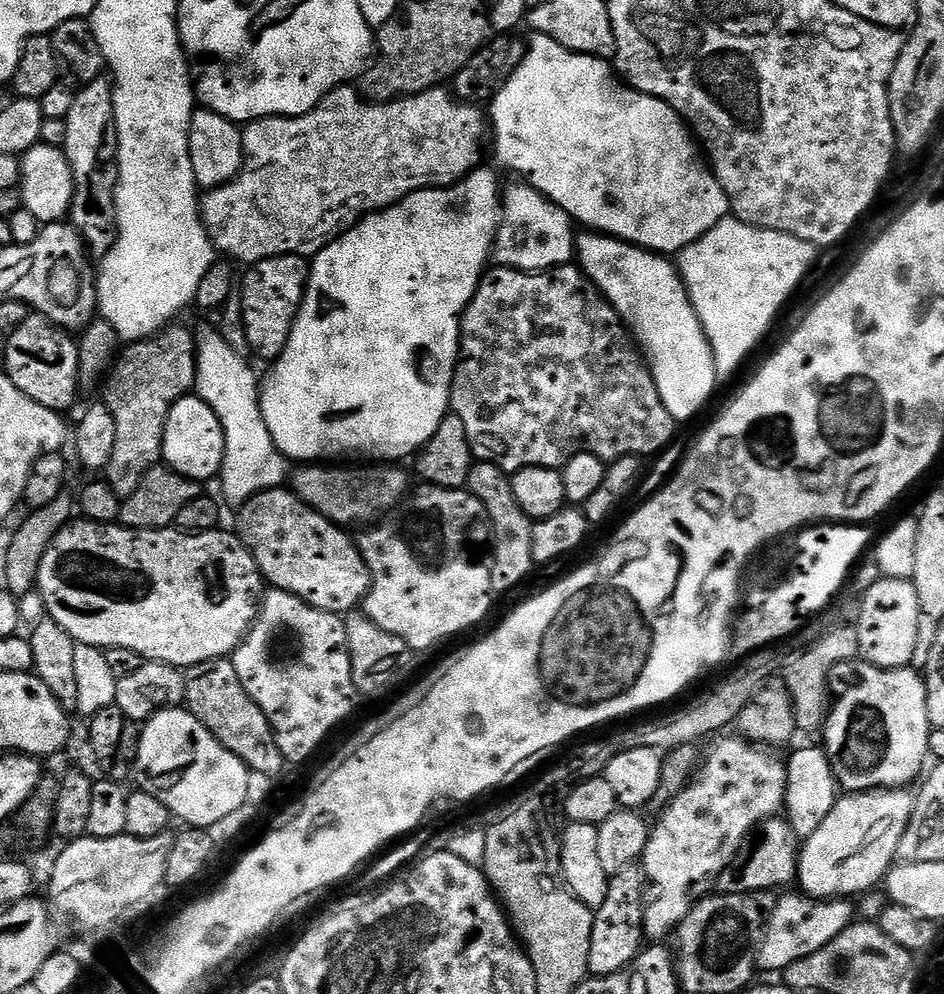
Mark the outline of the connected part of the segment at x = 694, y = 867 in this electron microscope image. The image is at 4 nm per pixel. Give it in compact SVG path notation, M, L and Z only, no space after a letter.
M725 735L717 739L708 757L703 757L694 778L683 790L663 805L660 821L651 825L646 850L640 859L640 868L647 884L644 889L643 928L645 939L662 942L680 927L693 903L707 895L722 874L722 870L736 859L752 831L764 820L779 817L784 812L788 766L771 748L752 744L739 735Z

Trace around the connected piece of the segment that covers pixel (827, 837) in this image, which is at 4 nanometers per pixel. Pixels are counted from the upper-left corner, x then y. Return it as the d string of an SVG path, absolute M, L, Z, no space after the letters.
M907 787L890 788L874 792L854 792L844 794L826 814L822 826L814 830L803 841L800 850L800 864L796 868L799 891L814 900L838 900L856 898L870 893L887 877L896 860L898 842L902 842L902 834L906 834L906 826L914 814L916 796L908 793Z

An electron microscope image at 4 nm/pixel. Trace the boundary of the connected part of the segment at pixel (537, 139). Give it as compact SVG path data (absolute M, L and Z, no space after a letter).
M536 34L531 38L533 40L528 53L517 62L516 69L512 73L509 71L503 77L502 83L497 87L490 101L490 107L492 107L490 144L492 140L493 146L496 147L496 160L502 167L517 172L520 175L517 177L521 181L538 189L545 198L556 203L563 212L572 217L577 225L584 224L580 226L605 236L615 236L617 240L625 240L628 244L635 244L637 248L646 248L649 252L657 254L679 254L682 249L693 244L698 238L702 238L702 234L706 234L717 222L729 215L728 195L717 182L711 167L702 159L697 141L688 125L669 106L667 100L660 100L657 96L628 87L614 71L613 65L609 61L607 64L607 59L571 52L548 36Z

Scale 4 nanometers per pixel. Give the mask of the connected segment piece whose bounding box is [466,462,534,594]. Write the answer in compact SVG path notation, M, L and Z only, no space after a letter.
M476 462L473 463L468 482L467 491L471 492L477 500L484 513L488 515L488 522L492 525L492 542L490 545L490 559L492 561L492 591L500 594L500 592L508 592L511 588L516 588L534 569L534 561L532 558L532 526L534 521L528 517L522 510L522 506L518 506L518 502L514 498L514 490L509 473L503 472L496 464Z

